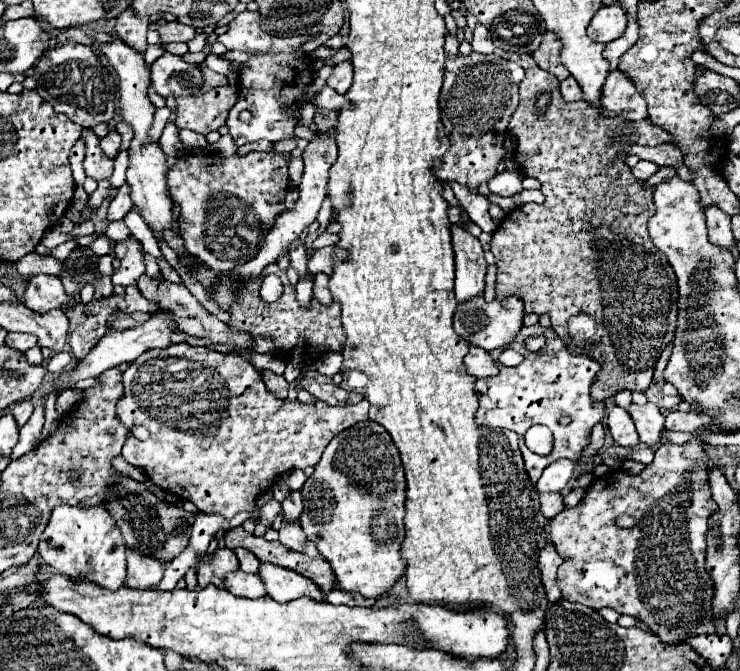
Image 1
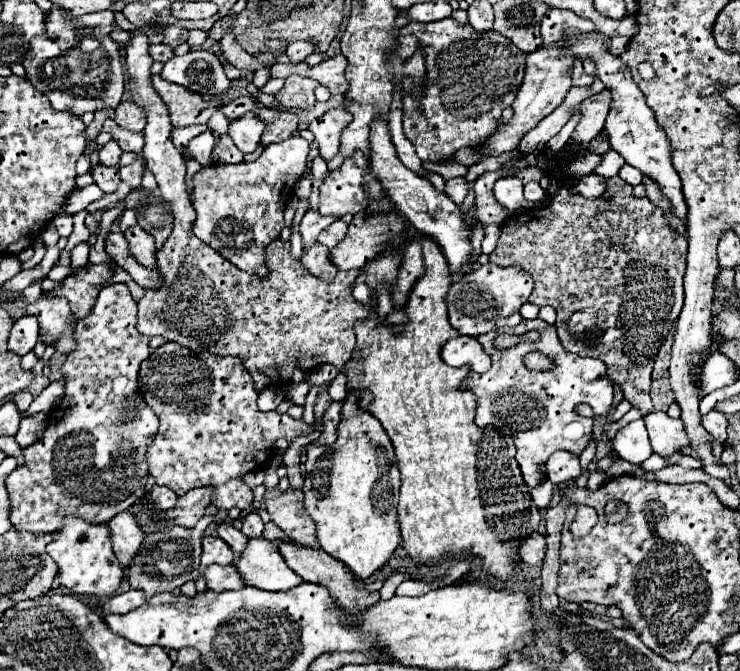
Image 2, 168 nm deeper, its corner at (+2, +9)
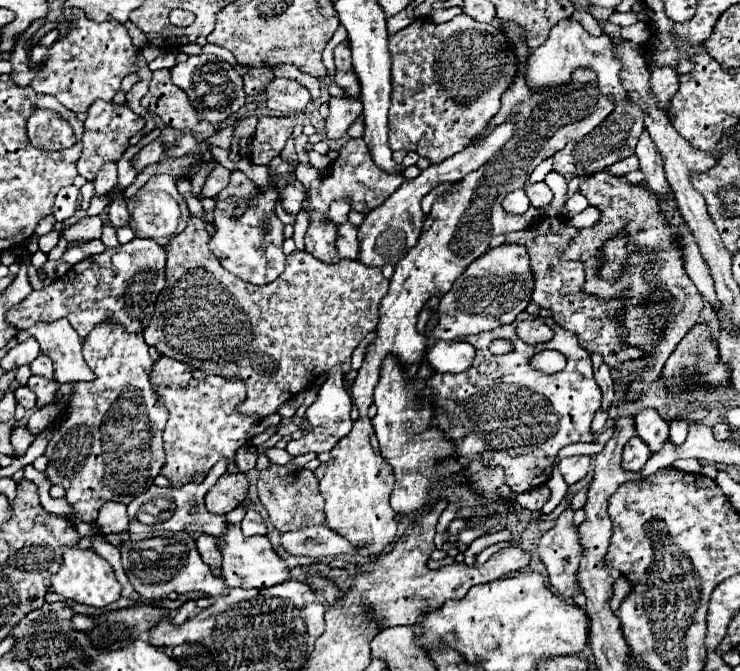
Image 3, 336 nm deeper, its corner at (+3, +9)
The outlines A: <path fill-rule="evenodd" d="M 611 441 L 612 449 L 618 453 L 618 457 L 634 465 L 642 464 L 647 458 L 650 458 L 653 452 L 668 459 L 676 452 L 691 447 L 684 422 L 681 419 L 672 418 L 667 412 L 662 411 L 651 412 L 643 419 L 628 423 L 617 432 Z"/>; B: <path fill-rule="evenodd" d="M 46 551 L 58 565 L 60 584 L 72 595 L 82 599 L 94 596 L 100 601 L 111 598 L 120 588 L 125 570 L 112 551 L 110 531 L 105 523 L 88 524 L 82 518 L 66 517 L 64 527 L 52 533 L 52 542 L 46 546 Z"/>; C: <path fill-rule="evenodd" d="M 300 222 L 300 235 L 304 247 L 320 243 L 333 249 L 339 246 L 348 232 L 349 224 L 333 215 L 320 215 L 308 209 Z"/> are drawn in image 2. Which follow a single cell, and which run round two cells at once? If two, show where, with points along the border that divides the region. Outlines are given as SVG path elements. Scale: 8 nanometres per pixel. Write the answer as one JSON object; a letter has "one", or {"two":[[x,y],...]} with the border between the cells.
{"A":{"two":[[643,418],[650,447],[653,451]]},"B":"one","C":{"two":[[337,219],[319,233],[316,239],[317,242]]}}

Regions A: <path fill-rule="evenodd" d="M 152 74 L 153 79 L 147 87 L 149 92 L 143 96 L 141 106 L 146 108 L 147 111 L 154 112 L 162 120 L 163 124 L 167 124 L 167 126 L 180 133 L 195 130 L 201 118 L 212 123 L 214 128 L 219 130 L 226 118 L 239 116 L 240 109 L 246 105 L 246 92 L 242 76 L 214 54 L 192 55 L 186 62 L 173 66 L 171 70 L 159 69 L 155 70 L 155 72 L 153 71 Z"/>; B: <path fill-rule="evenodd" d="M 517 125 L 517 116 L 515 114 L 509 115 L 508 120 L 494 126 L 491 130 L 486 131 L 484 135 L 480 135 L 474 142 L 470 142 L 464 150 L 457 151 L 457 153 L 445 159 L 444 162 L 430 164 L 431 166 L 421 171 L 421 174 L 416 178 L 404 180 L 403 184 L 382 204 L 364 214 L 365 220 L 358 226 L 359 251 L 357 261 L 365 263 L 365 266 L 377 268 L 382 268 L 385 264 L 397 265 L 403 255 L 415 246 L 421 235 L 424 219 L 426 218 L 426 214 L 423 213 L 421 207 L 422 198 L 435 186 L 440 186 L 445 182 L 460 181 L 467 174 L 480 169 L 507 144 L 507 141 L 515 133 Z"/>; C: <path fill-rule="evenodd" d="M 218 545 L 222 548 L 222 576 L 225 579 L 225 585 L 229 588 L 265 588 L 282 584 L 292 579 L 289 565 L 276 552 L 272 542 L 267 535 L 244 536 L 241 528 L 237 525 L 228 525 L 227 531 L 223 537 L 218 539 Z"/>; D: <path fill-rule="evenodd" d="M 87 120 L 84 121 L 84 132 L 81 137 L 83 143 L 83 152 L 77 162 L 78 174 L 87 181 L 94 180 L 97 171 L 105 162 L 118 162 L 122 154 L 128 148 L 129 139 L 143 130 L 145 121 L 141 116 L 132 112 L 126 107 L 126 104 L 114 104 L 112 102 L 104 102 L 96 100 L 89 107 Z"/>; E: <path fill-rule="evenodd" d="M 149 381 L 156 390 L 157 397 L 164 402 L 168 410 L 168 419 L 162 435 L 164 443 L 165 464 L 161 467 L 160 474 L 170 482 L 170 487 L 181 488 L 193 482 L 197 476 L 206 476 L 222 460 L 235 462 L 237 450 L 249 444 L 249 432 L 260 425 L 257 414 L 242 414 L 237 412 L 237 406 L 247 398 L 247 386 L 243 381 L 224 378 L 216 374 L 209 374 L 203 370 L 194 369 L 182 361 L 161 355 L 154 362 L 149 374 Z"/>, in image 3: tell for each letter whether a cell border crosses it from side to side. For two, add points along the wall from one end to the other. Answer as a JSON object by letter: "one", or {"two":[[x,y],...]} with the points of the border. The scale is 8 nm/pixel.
{"A":{"two":[[170,70],[170,79],[184,91],[190,103],[201,117]]},"B":"one","C":"one","D":"one","E":"one"}

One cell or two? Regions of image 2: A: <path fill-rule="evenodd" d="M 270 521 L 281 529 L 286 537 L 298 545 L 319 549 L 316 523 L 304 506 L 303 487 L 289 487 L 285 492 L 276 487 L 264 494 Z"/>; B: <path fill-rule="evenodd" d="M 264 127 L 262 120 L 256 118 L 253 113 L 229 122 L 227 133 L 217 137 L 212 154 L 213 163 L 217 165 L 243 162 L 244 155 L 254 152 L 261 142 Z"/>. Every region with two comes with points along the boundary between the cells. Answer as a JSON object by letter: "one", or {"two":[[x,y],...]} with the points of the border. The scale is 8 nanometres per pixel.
{"A":"one","B":{"two":[[227,133],[233,143],[244,154]]}}

